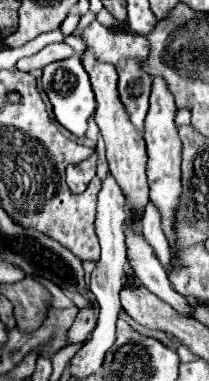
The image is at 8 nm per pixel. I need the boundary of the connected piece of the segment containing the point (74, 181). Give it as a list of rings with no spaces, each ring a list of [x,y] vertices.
[[[93,154],[89,160],[67,166],[67,186],[71,188],[79,186],[81,190],[83,186],[89,186],[91,178],[95,178],[95,160],[97,160],[97,154]]]

